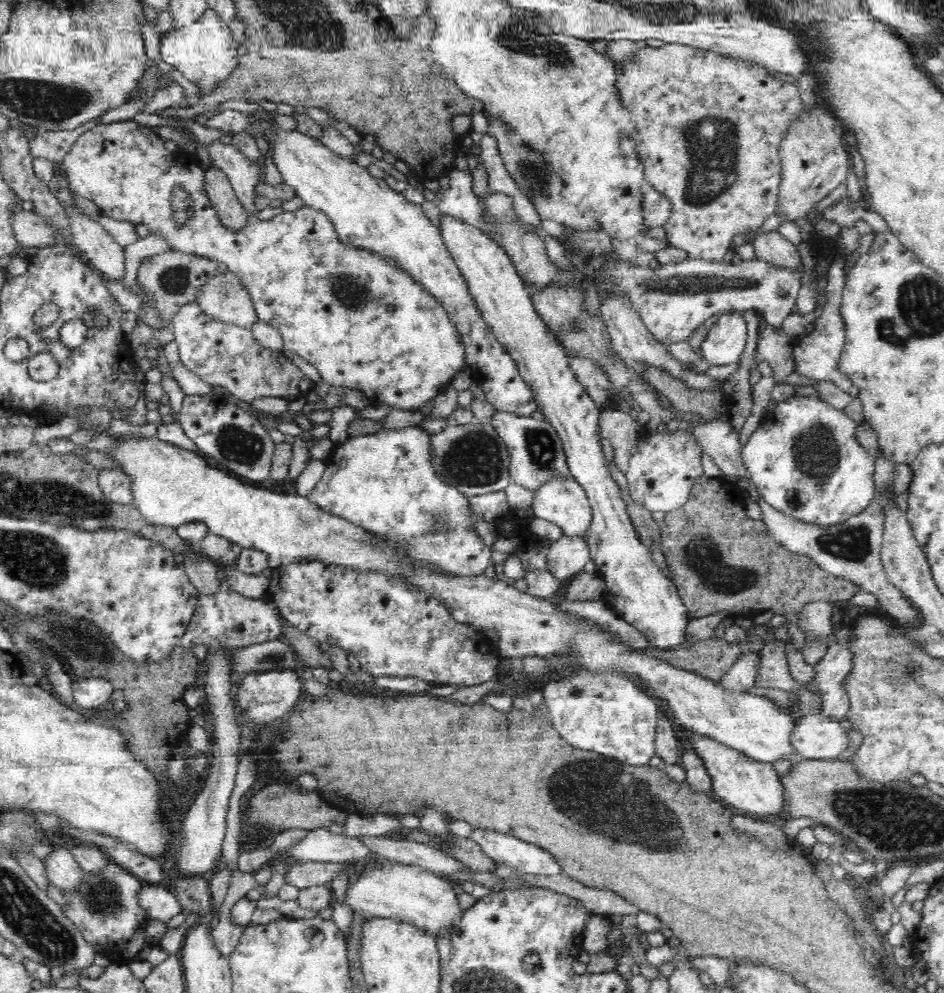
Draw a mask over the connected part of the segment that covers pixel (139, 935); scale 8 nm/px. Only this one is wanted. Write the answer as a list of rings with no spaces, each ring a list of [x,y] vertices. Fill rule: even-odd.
[[[111,861],[95,873],[84,872],[77,889],[61,891],[64,898],[61,909],[86,941],[94,944],[104,957],[114,958],[114,963],[127,965],[141,961],[150,963],[152,968],[158,967],[169,954],[162,948],[161,940],[153,940],[146,935],[152,917],[140,905],[140,894],[145,885],[148,883]]]

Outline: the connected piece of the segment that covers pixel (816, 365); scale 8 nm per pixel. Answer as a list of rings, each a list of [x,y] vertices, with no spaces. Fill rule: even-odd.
[[[838,253],[832,260],[826,275],[828,286],[826,287],[826,295],[828,295],[828,303],[822,314],[816,320],[816,331],[810,336],[797,338],[794,340],[793,353],[793,371],[798,376],[806,376],[806,378],[816,380],[826,380],[833,382],[838,388],[844,392],[856,396],[859,393],[859,388],[852,382],[849,377],[843,376],[835,368],[839,361],[839,356],[842,354],[842,349],[845,343],[845,325],[841,313],[841,298],[846,285],[846,274],[842,267],[844,266],[845,258]]]

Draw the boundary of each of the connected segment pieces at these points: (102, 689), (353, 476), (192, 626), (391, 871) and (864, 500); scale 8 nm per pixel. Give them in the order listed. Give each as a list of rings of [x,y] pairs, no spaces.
[[[90,677],[74,680],[71,684],[73,699],[82,709],[99,710],[111,703],[114,685],[102,677]]]
[[[420,425],[383,428],[372,434],[349,437],[346,442],[334,445],[330,454],[325,454],[324,461],[328,467],[307,500],[355,526],[397,540],[408,549],[408,556],[412,558],[438,564],[442,570],[454,575],[466,578],[482,576],[491,563],[491,547],[485,545],[477,531],[470,527],[468,498],[446,485],[434,473],[430,449],[430,434]]]
[[[221,589],[216,594],[200,595],[180,645],[203,645],[234,649],[246,645],[275,642],[282,636],[278,606],[268,599],[250,599],[238,592]]]
[[[384,859],[384,868],[370,870],[348,885],[345,903],[352,910],[364,911],[372,917],[407,922],[438,942],[440,937],[448,937],[464,916],[465,910],[458,902],[454,885],[447,878],[439,877],[421,866],[389,864]]]
[[[796,396],[778,402],[777,406],[765,415],[758,430],[746,439],[742,457],[751,480],[740,480],[737,487],[746,493],[750,484],[754,485],[768,504],[807,524],[834,526],[846,522],[872,502],[876,490],[876,464],[855,441],[856,425],[844,410],[837,410],[830,403],[813,396]]]

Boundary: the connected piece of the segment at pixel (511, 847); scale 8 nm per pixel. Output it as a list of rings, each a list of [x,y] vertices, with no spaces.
[[[473,828],[469,838],[480,844],[488,857],[513,868],[517,874],[557,876],[564,872],[552,853],[515,836]]]

